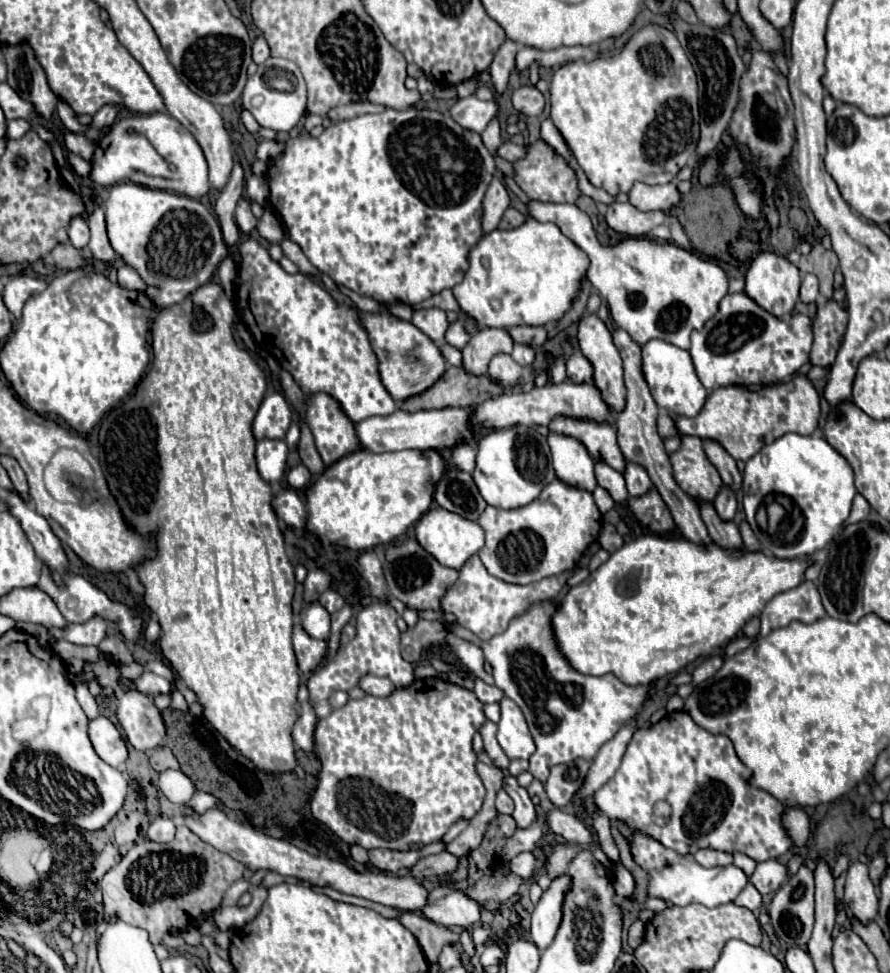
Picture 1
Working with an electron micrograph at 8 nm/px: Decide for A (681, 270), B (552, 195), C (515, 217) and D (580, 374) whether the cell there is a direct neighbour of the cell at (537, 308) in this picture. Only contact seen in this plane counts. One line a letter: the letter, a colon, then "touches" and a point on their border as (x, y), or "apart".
A: touches (568, 238)
B: apart
C: touches (511, 228)
D: apart

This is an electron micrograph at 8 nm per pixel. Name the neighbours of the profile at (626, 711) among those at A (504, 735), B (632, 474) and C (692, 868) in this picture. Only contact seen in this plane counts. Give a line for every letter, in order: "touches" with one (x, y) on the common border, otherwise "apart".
A: touches (526, 723)
B: apart
C: apart

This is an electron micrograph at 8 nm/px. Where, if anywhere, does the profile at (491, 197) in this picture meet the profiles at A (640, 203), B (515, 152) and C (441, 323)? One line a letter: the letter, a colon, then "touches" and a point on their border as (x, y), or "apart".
A: apart
B: apart
C: apart

